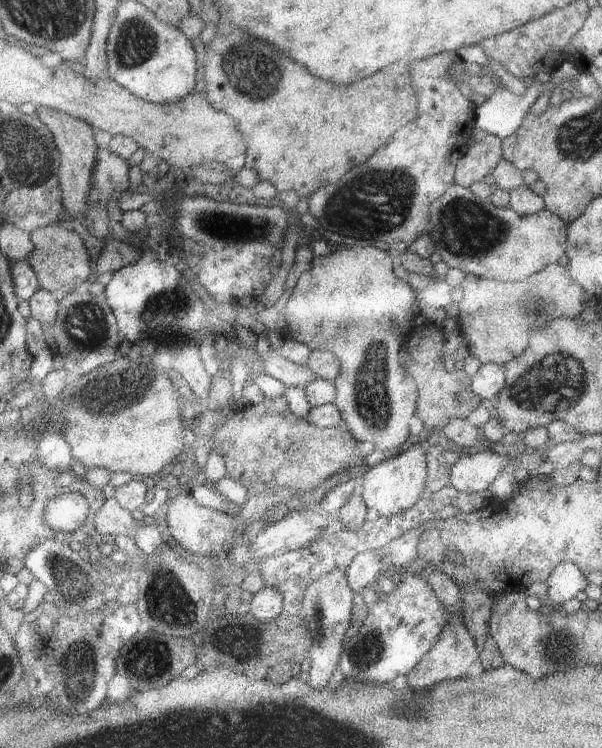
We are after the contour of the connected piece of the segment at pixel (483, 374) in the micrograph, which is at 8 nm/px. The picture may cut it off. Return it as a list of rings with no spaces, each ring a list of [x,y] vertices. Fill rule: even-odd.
[[[485,363],[472,377],[472,390],[486,404],[495,400],[506,386],[506,367],[497,363]]]

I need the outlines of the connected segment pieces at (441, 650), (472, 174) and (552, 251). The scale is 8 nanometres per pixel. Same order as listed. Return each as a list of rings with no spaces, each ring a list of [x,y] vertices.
[[[465,628],[443,630],[438,644],[417,666],[417,672],[409,676],[415,690],[427,690],[443,680],[457,680],[467,676],[469,668],[479,660],[473,636]]]
[[[486,135],[471,146],[471,150],[459,160],[456,184],[469,188],[475,182],[492,181],[493,172],[504,159],[502,139]]]
[[[455,198],[453,202],[449,202],[449,204],[443,204],[441,200],[437,200],[433,202],[433,206],[431,206],[431,222],[435,222],[435,232],[431,230],[431,236],[435,238],[435,244],[437,244],[437,253],[441,255],[442,260],[448,265],[450,268],[460,269],[462,272],[465,270],[465,273],[475,274],[475,276],[485,276],[485,278],[499,278],[499,280],[505,280],[505,282],[515,282],[515,280],[525,280],[525,278],[529,278],[531,274],[535,274],[535,272],[542,272],[547,268],[547,266],[551,266],[551,264],[557,264],[559,262],[559,258],[561,256],[566,255],[567,251],[567,222],[563,222],[561,218],[554,214],[553,211],[549,211],[548,209],[541,210],[536,214],[519,214],[517,210],[512,210],[510,205],[507,205],[506,209],[500,209],[499,206],[491,206],[491,210],[487,210],[487,206],[480,206],[477,202],[471,202],[471,200],[465,200],[465,198]]]

